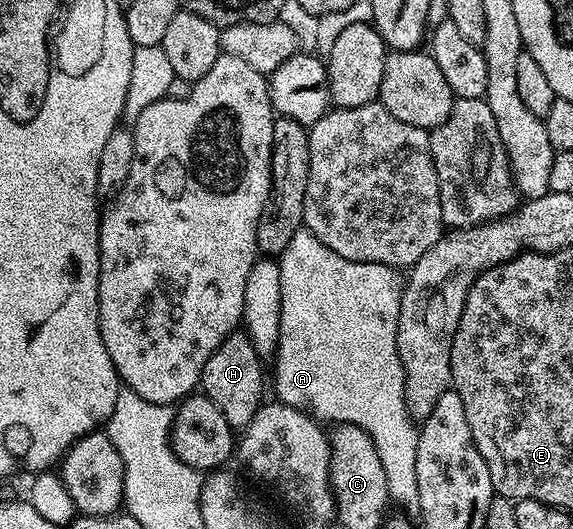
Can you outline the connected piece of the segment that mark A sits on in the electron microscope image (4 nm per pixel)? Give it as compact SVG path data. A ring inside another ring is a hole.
M304 227L299 231L295 231L291 243L287 243L287 247L279 254L277 266L279 267L279 291L283 291L283 307L279 319L279 343L275 354L277 378L274 381L272 378L271 381L272 388L273 385L277 388L276 400L282 405L308 407L322 422L358 425L363 431L367 431L367 435L375 443L375 451L379 451L379 459L383 463L383 471L387 475L390 498L394 502L397 500L401 505L412 506L417 499L415 451L417 450L419 429L413 418L409 416L405 406L405 372L403 371L401 356L397 350L397 324L399 323L399 307L401 306L401 290L403 288L402 278L400 276L397 278L393 274L396 272L390 266L363 263L362 261L348 261L343 259L343 255L335 255L335 251L331 251L331 247L327 247L310 229Z

